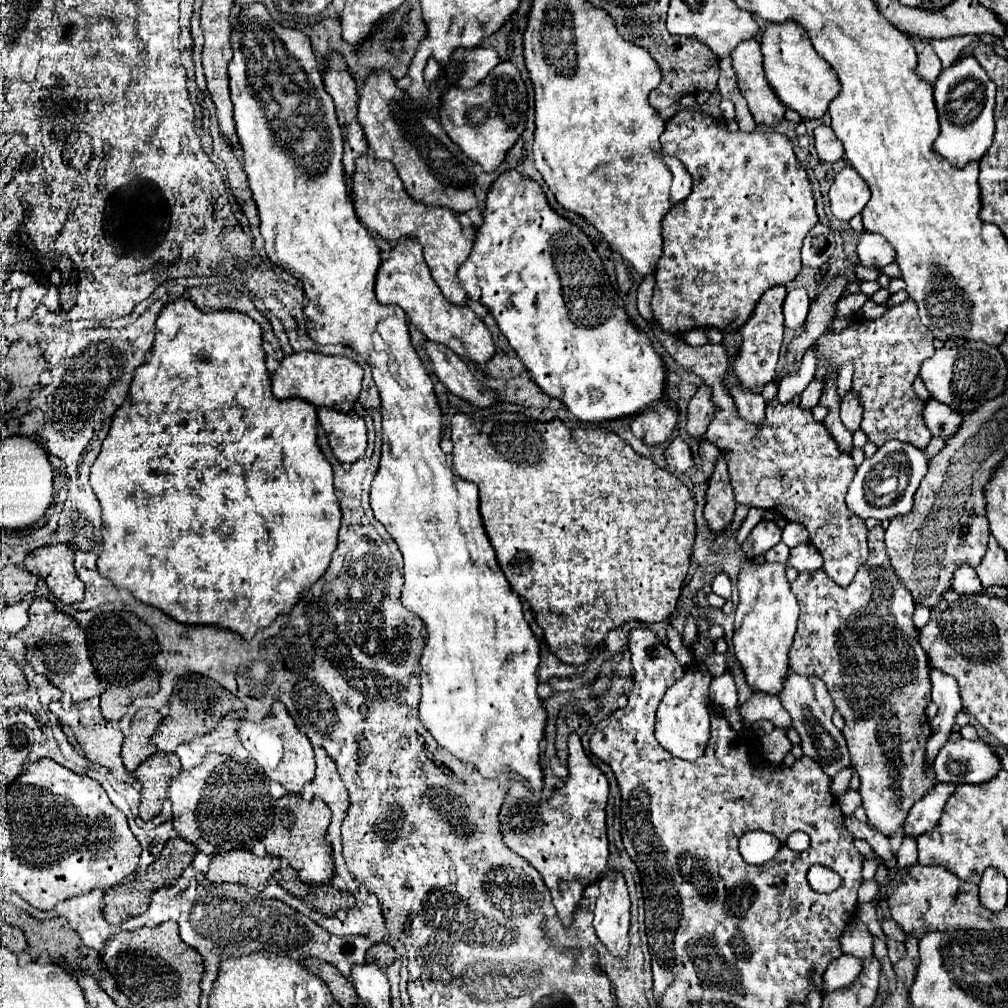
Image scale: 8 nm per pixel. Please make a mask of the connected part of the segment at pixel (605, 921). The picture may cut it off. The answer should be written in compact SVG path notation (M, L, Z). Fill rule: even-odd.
M612 868L598 884L600 896L594 908L596 936L614 956L626 956L630 928L630 898L626 880L622 872Z

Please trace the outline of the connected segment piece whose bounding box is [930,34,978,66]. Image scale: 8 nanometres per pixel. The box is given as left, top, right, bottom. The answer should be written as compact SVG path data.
M968 34L968 36L946 38L946 40L930 40L930 44L932 44L934 52L938 54L938 58L942 60L942 66L950 66L958 58L958 54L976 40L978 40L978 36Z

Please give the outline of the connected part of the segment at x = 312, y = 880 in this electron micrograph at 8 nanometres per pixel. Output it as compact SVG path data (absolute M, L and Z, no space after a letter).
M286 794L282 798L272 798L272 826L264 836L266 852L270 856L284 858L296 872L298 878L306 884L328 884L334 874L332 850L326 846L326 830L330 826L332 812L320 798L312 798L310 802L302 800L300 794Z

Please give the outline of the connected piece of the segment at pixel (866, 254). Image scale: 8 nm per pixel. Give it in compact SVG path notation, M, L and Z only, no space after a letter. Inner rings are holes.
M864 230L858 240L858 258L866 268L884 268L894 262L894 250L882 234L872 234Z

